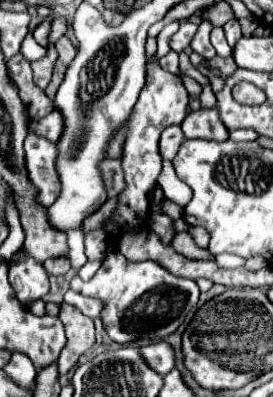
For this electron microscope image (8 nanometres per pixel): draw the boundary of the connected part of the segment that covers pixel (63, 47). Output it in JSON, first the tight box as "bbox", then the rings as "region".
{"bbox":[45,37,77,99],"region":[[[61,37],[61,39],[57,39],[55,47],[57,47],[59,57],[57,57],[57,61],[55,61],[55,69],[53,69],[51,83],[49,83],[49,85],[47,85],[47,89],[45,89],[45,93],[47,93],[47,97],[49,97],[49,99],[55,99],[57,87],[61,85],[61,79],[63,79],[63,75],[65,75],[65,71],[67,71],[69,63],[73,61],[73,55],[77,55],[77,49],[75,49],[75,45],[71,43],[71,39],[69,39],[69,37]]]}

